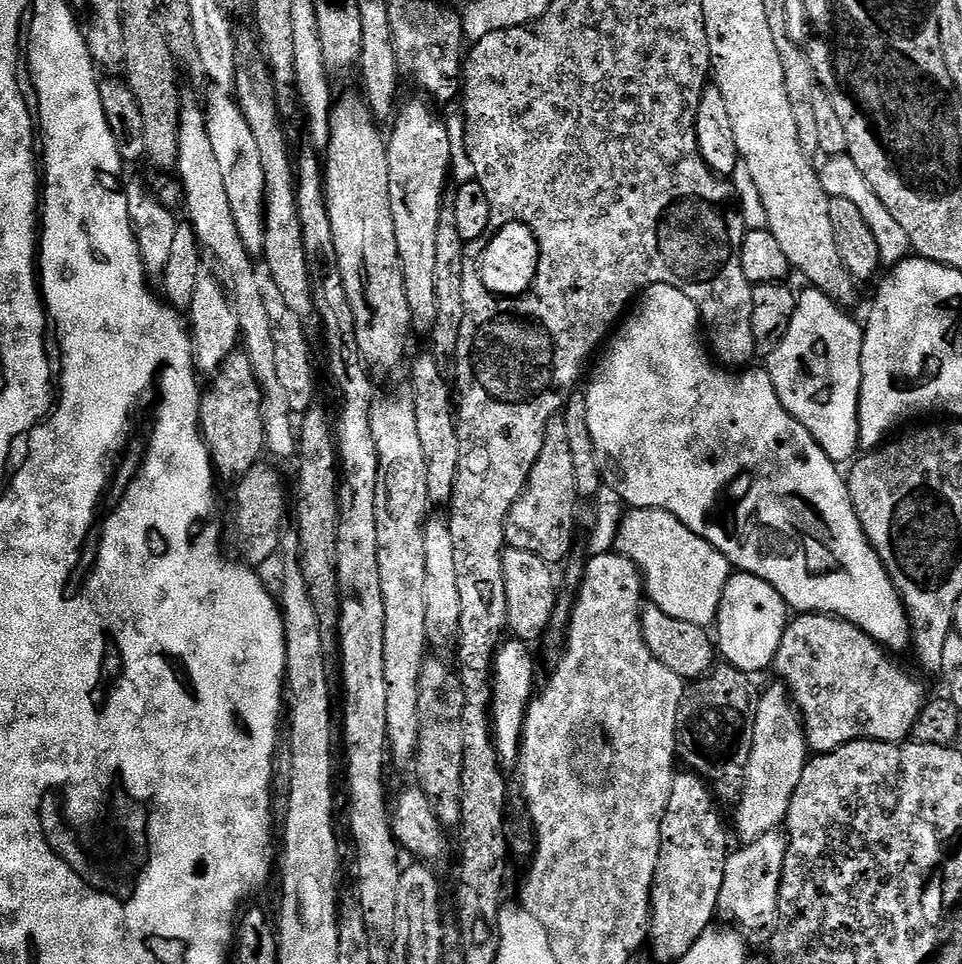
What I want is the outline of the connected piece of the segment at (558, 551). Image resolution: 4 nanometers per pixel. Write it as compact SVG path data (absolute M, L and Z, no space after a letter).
M557 418L546 426L542 454L538 454L538 462L528 479L528 487L518 502L514 502L506 518L505 545L538 554L538 558L550 566L556 566L559 560L567 561L573 555L572 539L576 536L576 503L578 497L574 482L574 458L570 454L566 422Z

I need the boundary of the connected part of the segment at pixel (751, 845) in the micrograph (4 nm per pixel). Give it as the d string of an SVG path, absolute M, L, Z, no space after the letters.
M783 831L767 832L762 838L749 840L729 855L726 862L726 874L722 878L722 894L720 895L719 911L729 916L737 929L748 932L764 932L776 927L776 907L780 901L780 883L782 882L782 866L786 862L788 837Z

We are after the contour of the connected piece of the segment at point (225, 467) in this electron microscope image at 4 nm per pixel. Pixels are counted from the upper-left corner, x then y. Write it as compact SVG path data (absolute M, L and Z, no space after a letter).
M237 350L228 355L226 362L213 380L216 381L213 382L212 389L209 392L207 389L200 397L200 432L204 436L209 452L212 453L212 463L217 473L221 477L239 478L245 476L255 464L261 463L263 456L260 455L265 455L266 452L264 415L262 414L264 391L260 389L260 384L256 380L248 353L243 350Z

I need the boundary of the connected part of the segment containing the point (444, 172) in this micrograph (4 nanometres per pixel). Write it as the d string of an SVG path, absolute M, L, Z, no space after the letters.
M423 99L412 100L408 105L399 109L398 115L395 117L394 125L396 129L393 130L392 136L387 137L388 142L388 161L390 162L390 210L394 214L394 238L398 238L398 258L400 259L400 265L402 266L402 274L404 275L404 285L406 286L406 302L410 304L410 314L412 315L412 327L418 333L428 334L434 326L434 320L437 315L437 291L435 290L435 260L436 255L436 243L437 243L437 229L439 212L444 206L444 199L446 197L446 191L444 187L448 184L448 167L452 164L452 136L448 133L448 128L423 104Z

